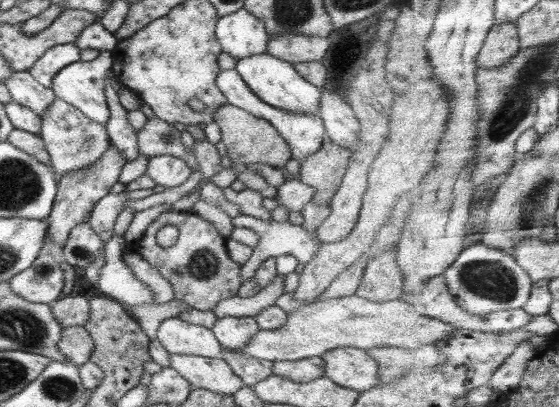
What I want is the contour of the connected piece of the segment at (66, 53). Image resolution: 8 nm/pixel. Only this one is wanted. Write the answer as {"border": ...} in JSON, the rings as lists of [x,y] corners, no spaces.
{"border":[[[72,43],[50,47],[44,55],[30,67],[29,72],[36,81],[51,89],[52,78],[62,67],[80,60],[81,49]]]}

